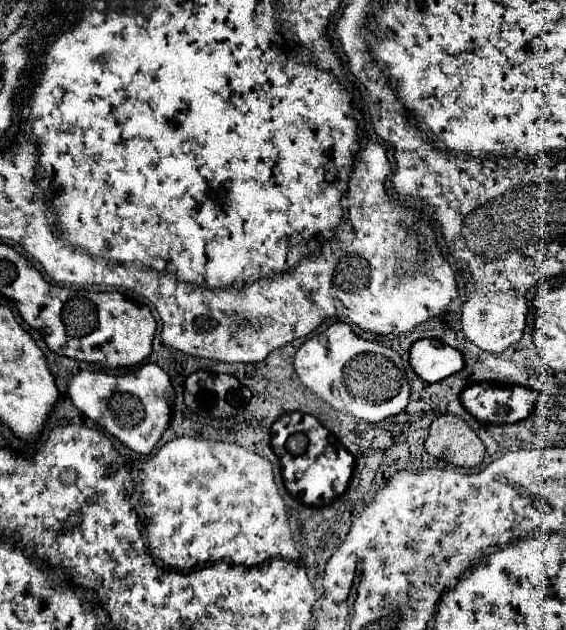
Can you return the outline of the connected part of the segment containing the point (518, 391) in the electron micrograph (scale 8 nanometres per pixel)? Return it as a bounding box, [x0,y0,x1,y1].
[460,381,538,425]

